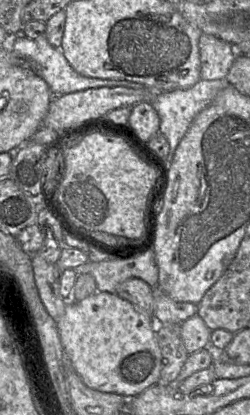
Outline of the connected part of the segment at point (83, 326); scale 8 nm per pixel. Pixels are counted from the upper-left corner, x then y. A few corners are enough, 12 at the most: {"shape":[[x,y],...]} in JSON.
{"shape":[[116,293],[67,301],[57,329],[89,388],[158,383],[156,323]]}

